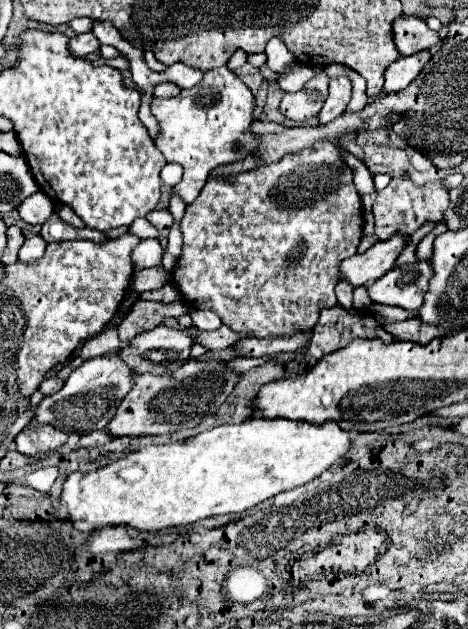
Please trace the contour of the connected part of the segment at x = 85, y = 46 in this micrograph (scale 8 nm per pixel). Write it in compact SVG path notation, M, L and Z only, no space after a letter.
M85 32L85 34L77 34L73 36L71 40L71 50L77 54L77 56L87 56L91 52L95 52L99 48L99 40L95 40L95 36L91 32Z

